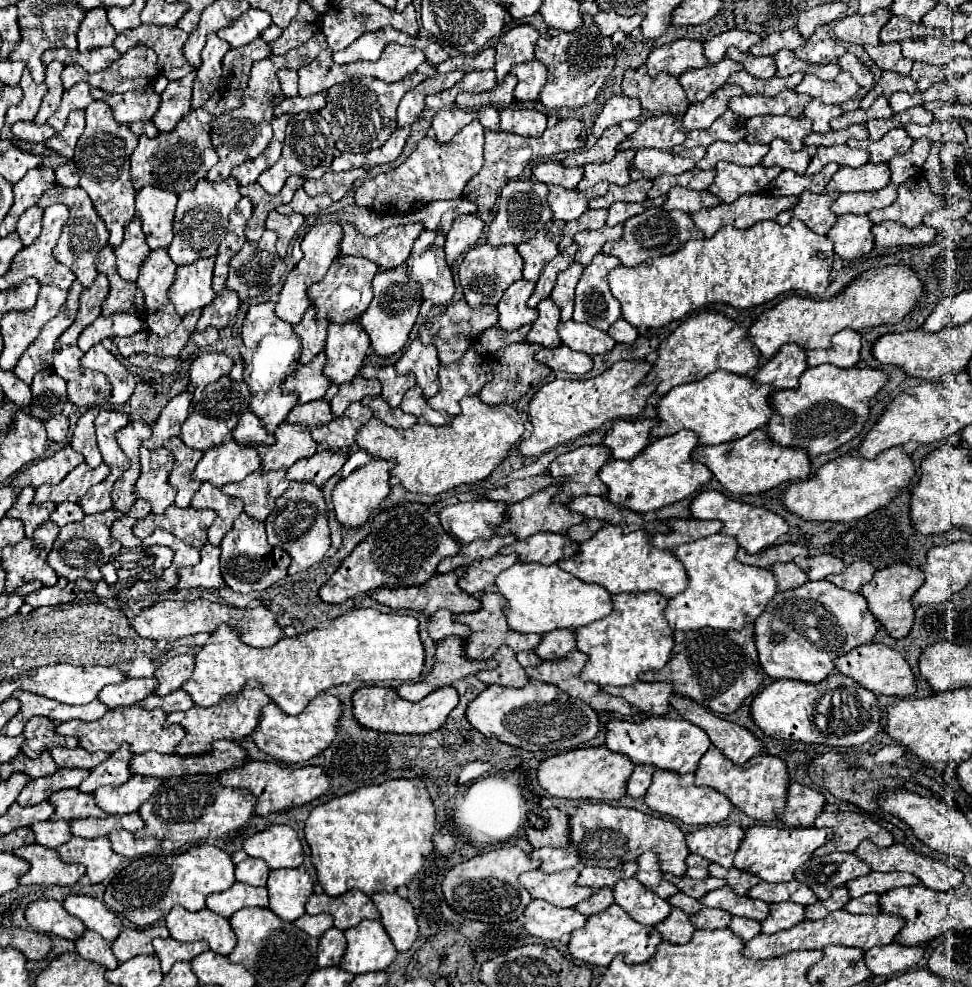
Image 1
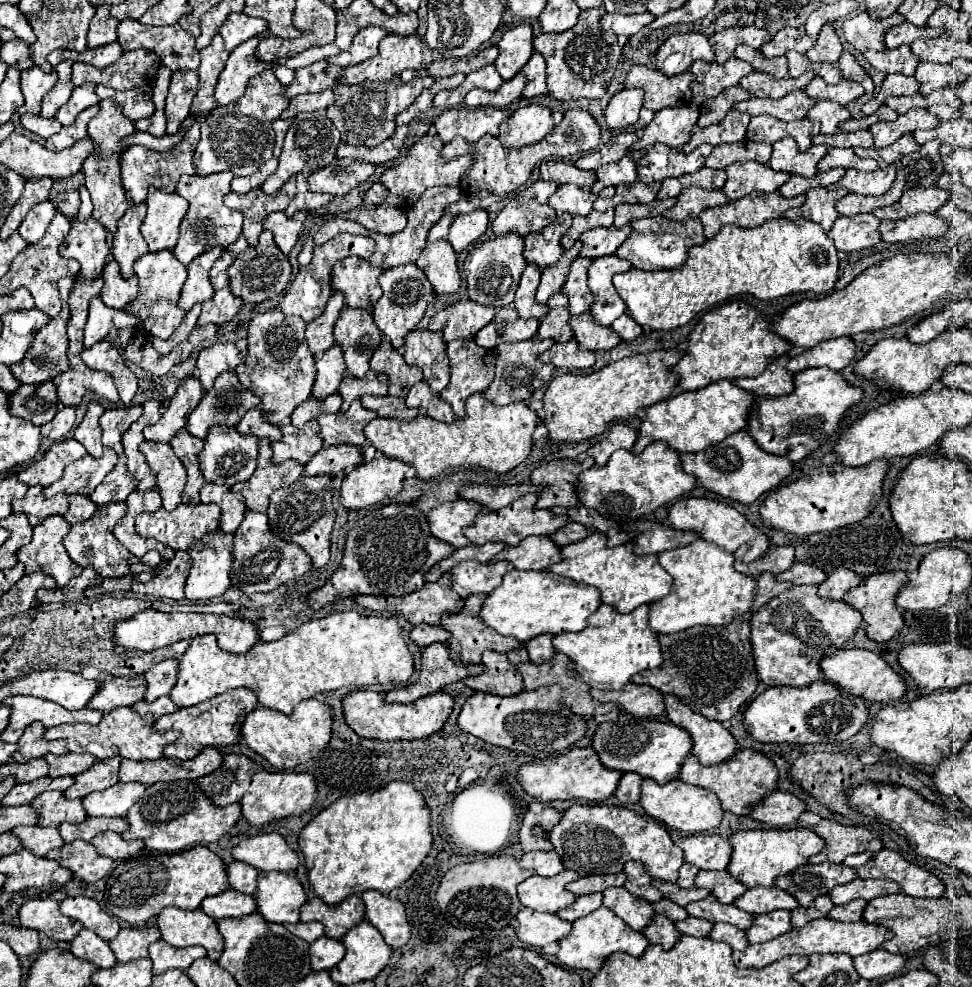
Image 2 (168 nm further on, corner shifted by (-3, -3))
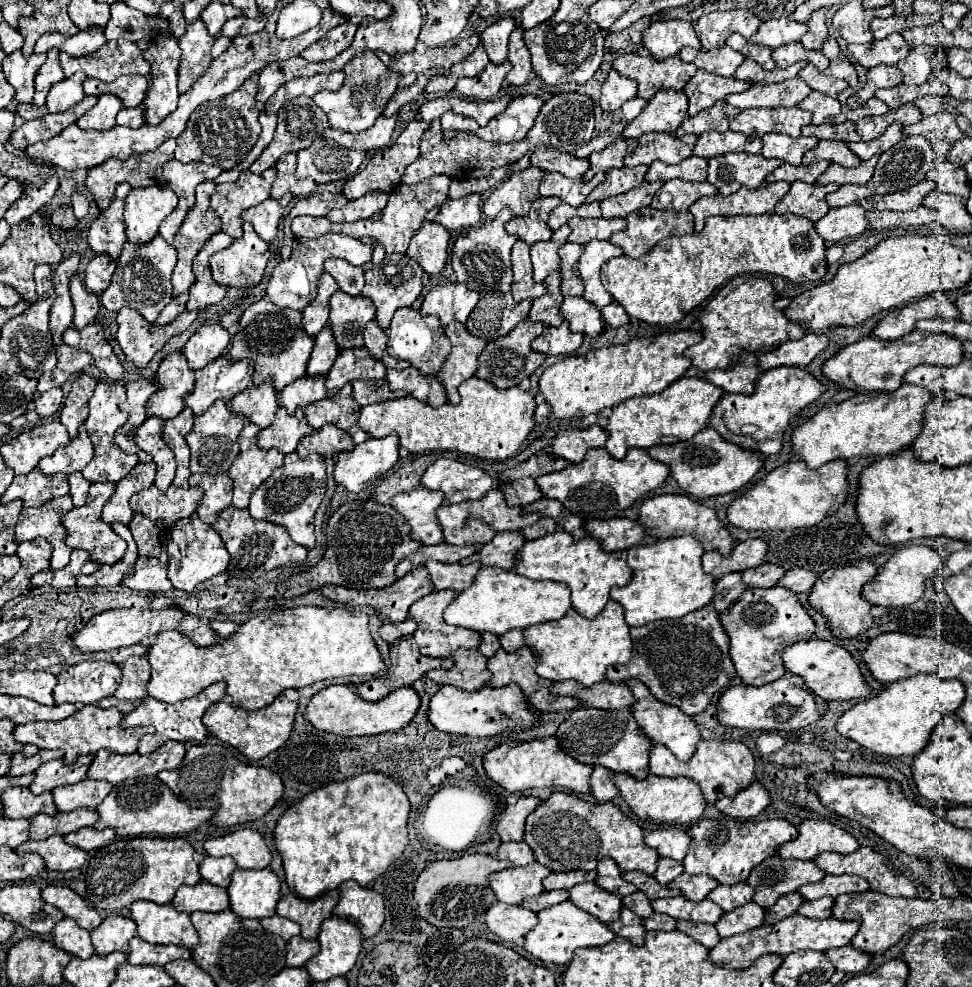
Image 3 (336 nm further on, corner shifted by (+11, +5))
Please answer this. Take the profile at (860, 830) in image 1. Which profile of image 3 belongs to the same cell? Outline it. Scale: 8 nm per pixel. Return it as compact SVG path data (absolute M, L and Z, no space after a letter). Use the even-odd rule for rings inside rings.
M804 820L798 826L798 838L780 844L776 854L784 860L814 860L824 850L838 854L852 854L858 848L858 840L826 820Z

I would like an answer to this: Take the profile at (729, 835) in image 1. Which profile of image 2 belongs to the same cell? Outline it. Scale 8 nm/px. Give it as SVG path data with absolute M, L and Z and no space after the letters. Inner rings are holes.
M692 834L676 842L678 848L684 852L684 860L702 868L702 870L726 870L732 858L732 844L726 836L720 834Z

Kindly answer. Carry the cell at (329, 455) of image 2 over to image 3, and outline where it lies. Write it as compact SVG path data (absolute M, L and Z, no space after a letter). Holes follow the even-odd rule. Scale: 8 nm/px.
M324 424L314 434L302 438L298 442L296 452L300 456L308 456L312 452L316 452L320 456L332 456L332 454L338 454L342 450L350 450L350 448L354 448L354 442L346 430L338 428L336 424Z

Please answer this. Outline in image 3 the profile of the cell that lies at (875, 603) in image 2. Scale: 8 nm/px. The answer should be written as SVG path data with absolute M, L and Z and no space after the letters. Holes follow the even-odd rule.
M854 562L848 566L834 566L828 568L826 572L822 572L818 576L818 580L814 582L810 596L808 596L808 604L822 612L822 616L828 620L828 628L836 638L856 638L858 634L862 634L864 630L870 628L872 624L872 616L870 616L870 608L872 604L868 604L866 600L862 600L862 586L866 582L870 582L876 576L876 566L870 562Z

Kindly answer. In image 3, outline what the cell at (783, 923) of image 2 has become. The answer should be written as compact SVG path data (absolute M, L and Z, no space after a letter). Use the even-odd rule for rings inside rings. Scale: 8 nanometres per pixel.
M750 902L740 908L734 908L730 912L724 912L714 926L716 926L720 938L728 938L728 936L752 930L752 928L758 928L762 922L764 922L764 908Z

